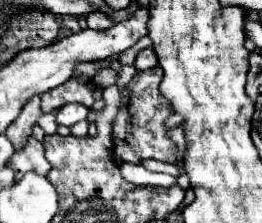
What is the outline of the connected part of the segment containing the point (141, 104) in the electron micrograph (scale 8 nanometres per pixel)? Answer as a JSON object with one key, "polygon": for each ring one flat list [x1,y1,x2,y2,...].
{"polygon":[[151,68,151,70,137,72,133,76,133,80,129,82,129,86,127,86,127,90,129,90,129,124,127,124,125,142,131,146,131,150,137,154,137,158,155,158,155,160,175,164,177,150,175,150,175,144,167,138,167,128,163,124,173,110,171,110,169,100,165,100,159,92,161,76,163,76,161,68]]}

